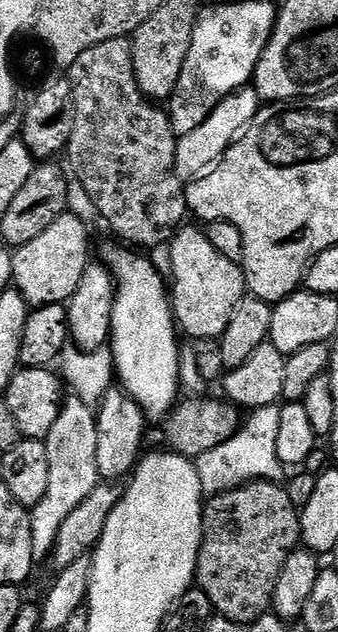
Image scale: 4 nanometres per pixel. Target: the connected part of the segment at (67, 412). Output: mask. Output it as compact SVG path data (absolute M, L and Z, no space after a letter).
M71 396L64 401L63 411L57 416L57 424L45 439L49 452L49 488L41 502L30 511L33 532L33 552L36 559L43 560L55 547L57 532L65 524L65 516L93 492L101 479L97 472L97 424L96 411L79 398Z

